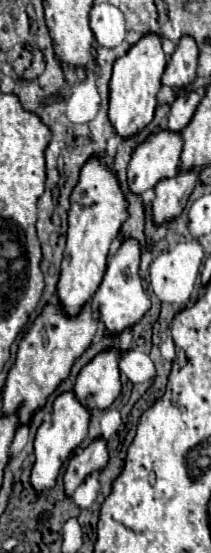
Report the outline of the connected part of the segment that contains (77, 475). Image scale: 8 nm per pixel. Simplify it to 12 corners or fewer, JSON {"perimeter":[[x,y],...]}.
{"perimeter":[[106,438],[74,454],[64,474],[66,494],[108,462]]}

